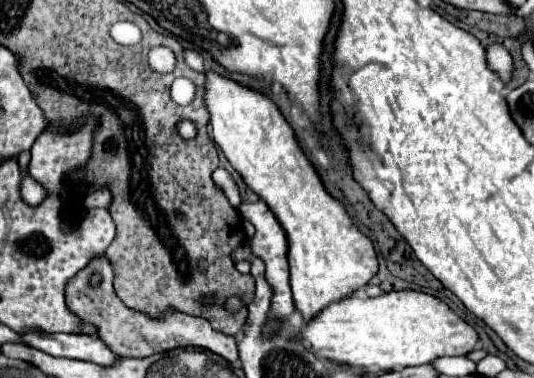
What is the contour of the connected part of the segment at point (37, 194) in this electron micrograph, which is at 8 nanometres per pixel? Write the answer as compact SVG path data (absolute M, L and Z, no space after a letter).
M23 151L19 156L17 156L17 161L21 160L20 157L24 157L24 164L19 164L21 166L21 184L19 184L19 194L21 194L21 198L23 198L23 202L25 204L29 204L29 206L39 206L45 198L47 198L47 188L41 184L41 182L37 182L37 180L33 180L31 176L29 176L29 161L31 159L30 151Z

